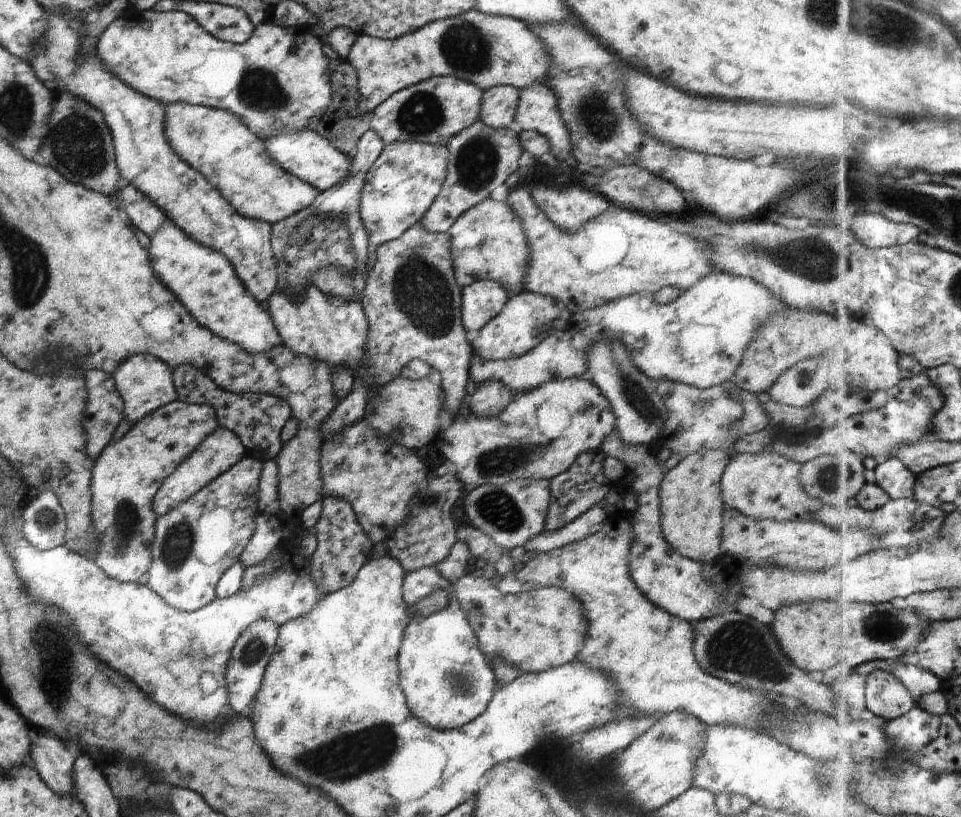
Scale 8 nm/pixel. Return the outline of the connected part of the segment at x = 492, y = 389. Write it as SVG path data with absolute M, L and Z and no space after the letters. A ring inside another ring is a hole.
M487 381L476 385L473 394L466 397L468 408L478 417L491 417L501 412L512 399L512 392L500 382Z

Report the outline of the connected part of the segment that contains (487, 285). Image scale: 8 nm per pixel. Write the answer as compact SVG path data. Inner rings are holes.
M489 279L472 281L460 291L461 326L470 336L499 314L512 296L503 285Z

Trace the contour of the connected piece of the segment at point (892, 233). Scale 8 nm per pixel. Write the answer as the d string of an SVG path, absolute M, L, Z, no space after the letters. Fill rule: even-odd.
M871 212L859 214L851 228L859 240L865 240L869 247L875 246L875 248L907 244L923 232L911 224L891 224L891 222L887 224L887 218Z

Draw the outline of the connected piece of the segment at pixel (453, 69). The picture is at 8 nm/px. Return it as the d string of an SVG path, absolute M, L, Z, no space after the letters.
M476 8L468 10L463 14L451 18L444 18L428 22L426 25L419 27L417 30L402 34L400 37L392 39L380 39L371 35L358 35L355 42L351 45L348 55L345 60L355 69L356 79L358 80L358 103L356 104L357 113L371 114L372 110L380 105L386 98L389 98L394 92L414 85L415 83L427 80L429 77L438 76L452 76L457 77L467 82L472 82L475 86L479 87L479 90L491 88L497 85L511 85L517 90L534 85L535 83L543 83L547 86L549 82L550 74L553 72L553 66L550 64L550 58L546 55L545 47L543 43L532 33L523 21L512 19L509 17L500 17L495 15L486 15L479 12Z

